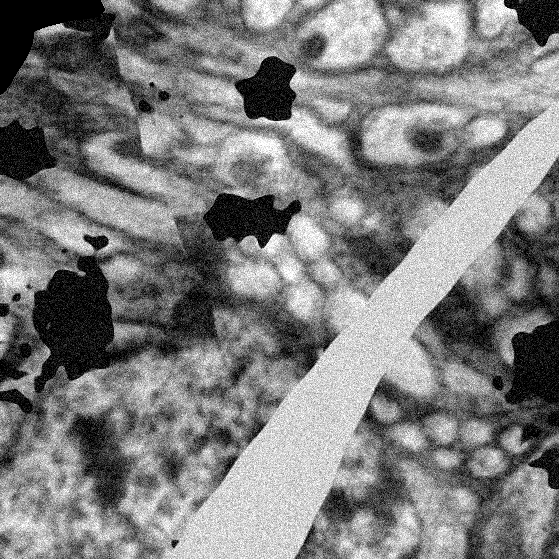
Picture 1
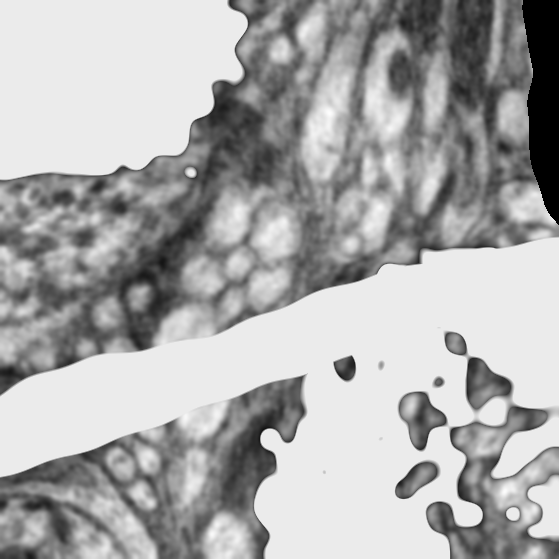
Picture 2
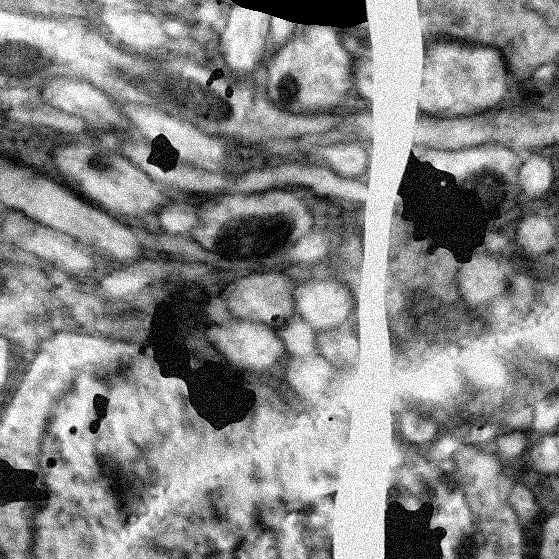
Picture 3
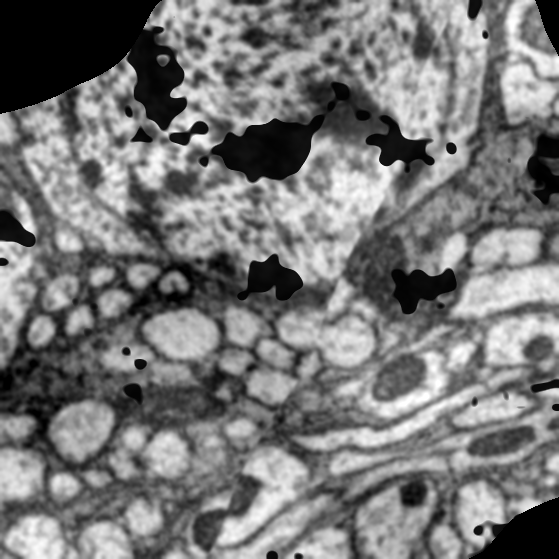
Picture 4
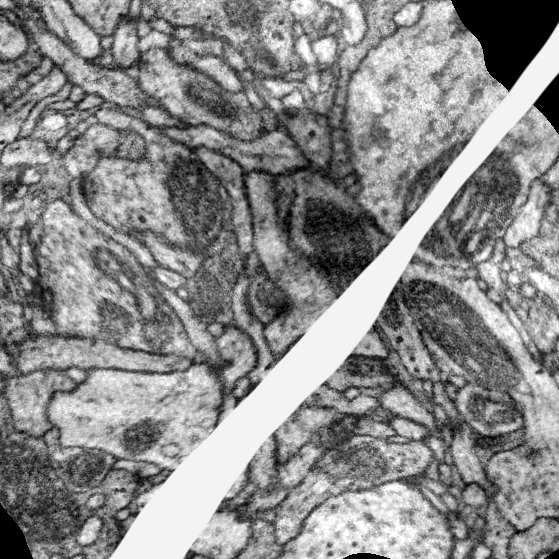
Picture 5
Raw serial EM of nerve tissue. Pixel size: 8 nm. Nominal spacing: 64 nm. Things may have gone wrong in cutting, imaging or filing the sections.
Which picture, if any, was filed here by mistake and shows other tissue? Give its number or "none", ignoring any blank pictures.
5

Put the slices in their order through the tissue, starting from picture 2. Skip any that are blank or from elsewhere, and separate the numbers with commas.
2, 1, 4, 3

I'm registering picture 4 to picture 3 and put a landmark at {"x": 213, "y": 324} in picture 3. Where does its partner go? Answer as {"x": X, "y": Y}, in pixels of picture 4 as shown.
{"x": 365, "y": 294}

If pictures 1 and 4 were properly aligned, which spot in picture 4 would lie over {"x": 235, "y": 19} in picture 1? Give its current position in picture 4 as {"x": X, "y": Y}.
{"x": 495, "y": 475}

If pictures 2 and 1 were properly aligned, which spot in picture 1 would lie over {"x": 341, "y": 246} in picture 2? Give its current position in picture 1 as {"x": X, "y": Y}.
{"x": 273, "y": 176}

